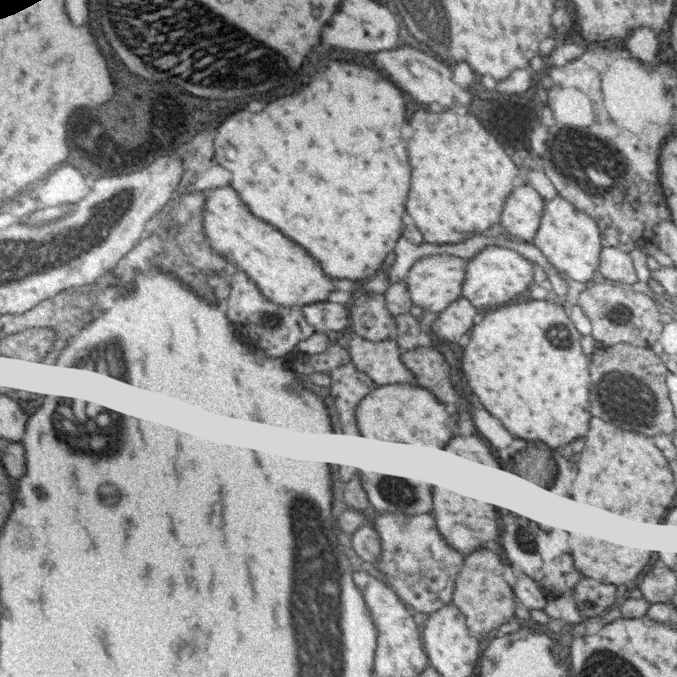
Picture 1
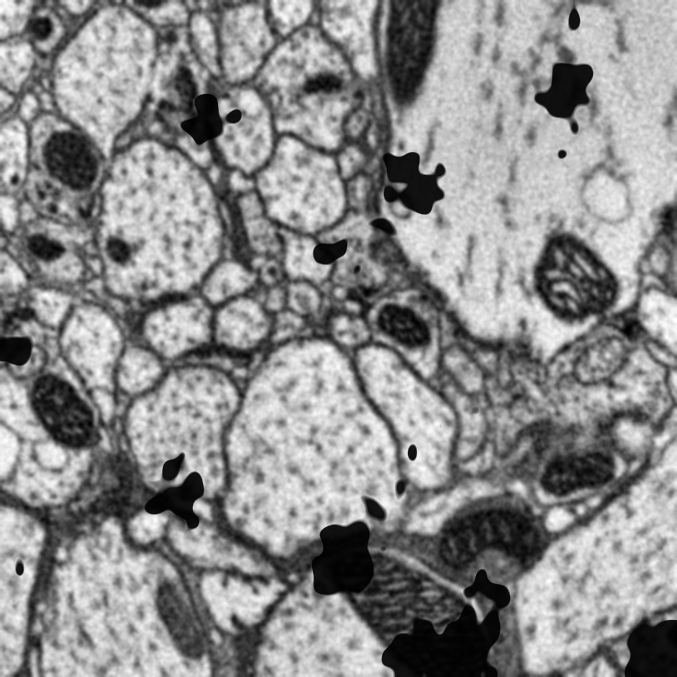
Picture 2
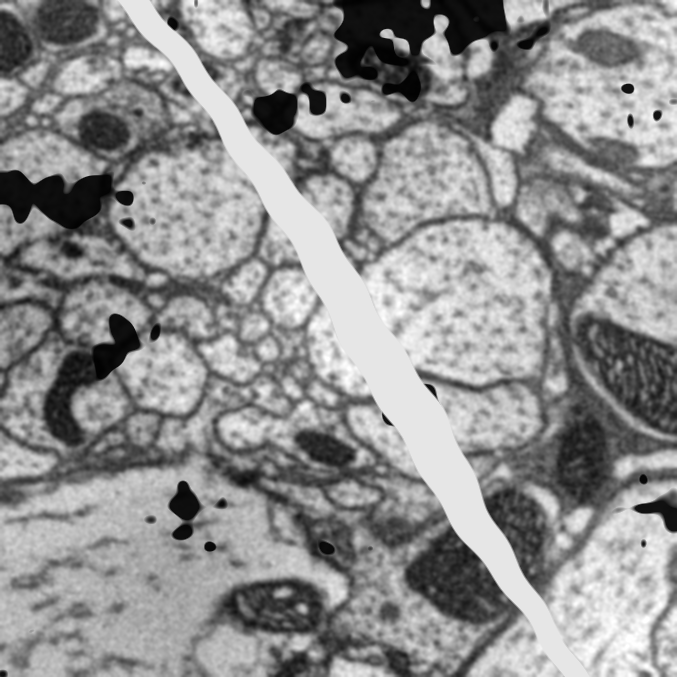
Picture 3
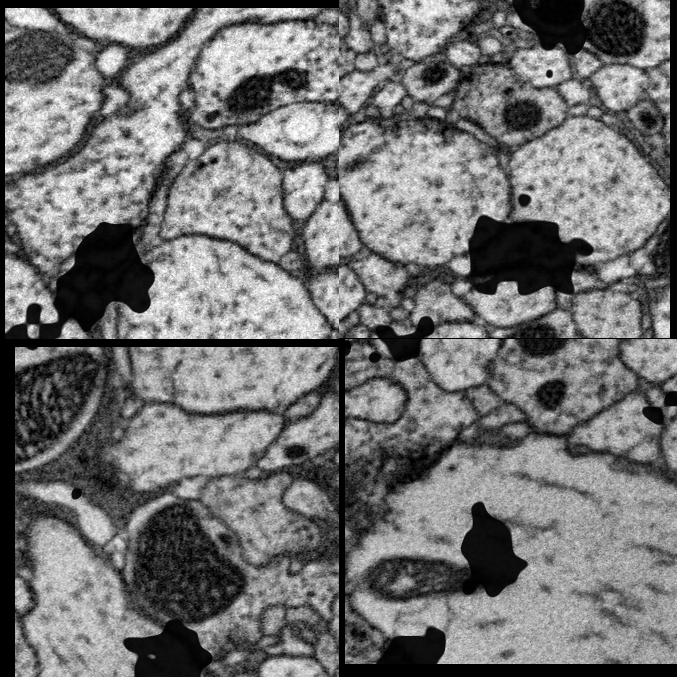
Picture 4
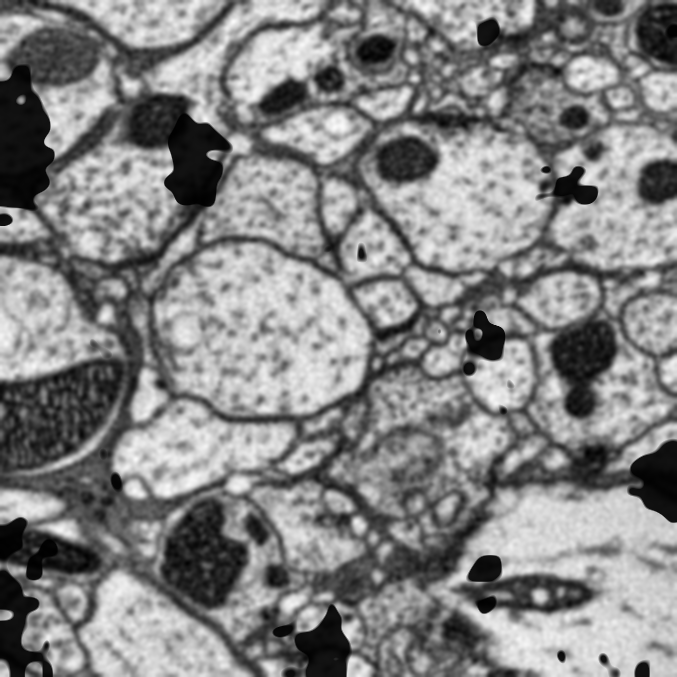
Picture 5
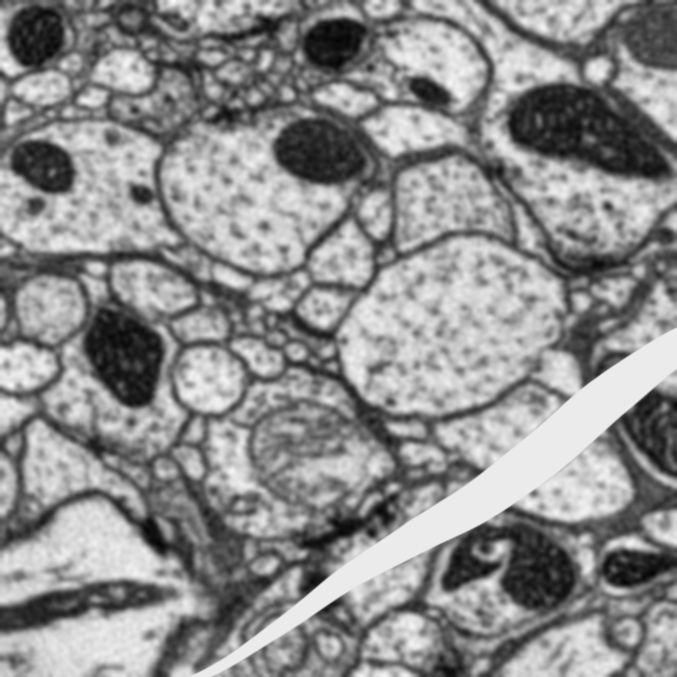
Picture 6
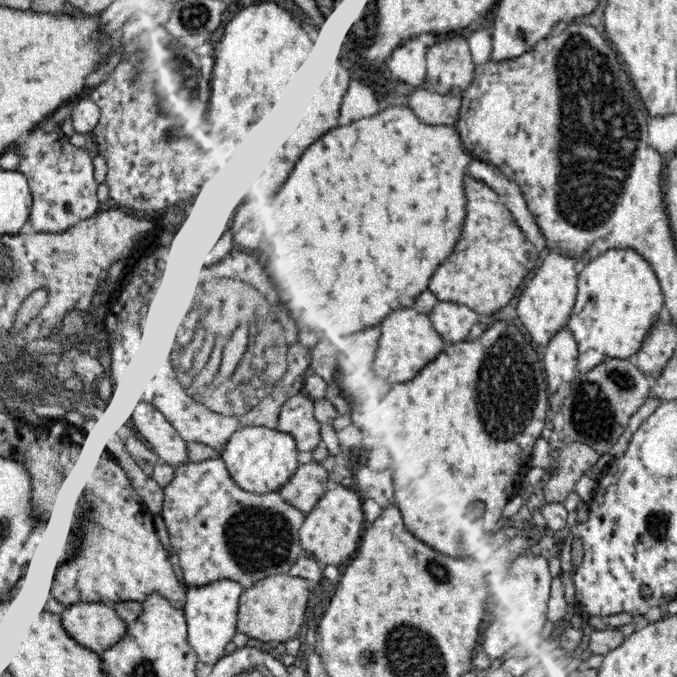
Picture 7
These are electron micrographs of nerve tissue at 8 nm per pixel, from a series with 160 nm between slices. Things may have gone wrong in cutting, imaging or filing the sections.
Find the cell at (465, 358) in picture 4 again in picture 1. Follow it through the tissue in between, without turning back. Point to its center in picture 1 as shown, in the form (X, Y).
(405, 427)

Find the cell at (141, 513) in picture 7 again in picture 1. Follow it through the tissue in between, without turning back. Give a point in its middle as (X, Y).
(399, 655)

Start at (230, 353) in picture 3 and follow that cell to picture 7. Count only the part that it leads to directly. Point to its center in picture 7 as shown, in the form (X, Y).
(298, 416)

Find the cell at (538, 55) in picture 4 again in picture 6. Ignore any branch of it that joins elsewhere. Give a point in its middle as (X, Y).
(124, 71)

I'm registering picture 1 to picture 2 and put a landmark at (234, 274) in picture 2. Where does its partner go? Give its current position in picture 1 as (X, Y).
(437, 335)

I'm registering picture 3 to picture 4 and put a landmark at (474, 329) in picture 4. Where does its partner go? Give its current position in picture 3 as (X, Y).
(141, 354)

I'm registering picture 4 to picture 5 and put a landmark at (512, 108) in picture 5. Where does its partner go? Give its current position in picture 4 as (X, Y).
(464, 109)

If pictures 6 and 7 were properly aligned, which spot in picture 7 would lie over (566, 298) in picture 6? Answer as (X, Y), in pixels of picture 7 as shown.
(434, 117)

